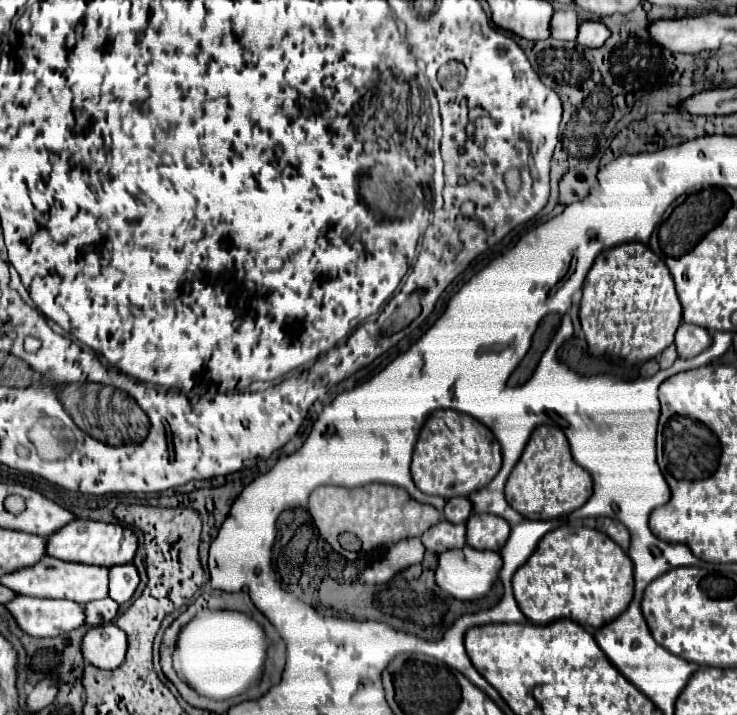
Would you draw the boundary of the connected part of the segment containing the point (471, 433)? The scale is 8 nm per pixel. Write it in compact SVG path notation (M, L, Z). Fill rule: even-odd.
M441 409L429 415L425 421L411 463L411 477L427 495L439 495L443 499L467 497L469 493L485 487L501 469L501 447L495 435L479 423L475 417Z

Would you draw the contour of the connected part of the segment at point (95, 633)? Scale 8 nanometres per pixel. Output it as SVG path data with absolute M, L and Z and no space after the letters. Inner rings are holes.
M113 623L91 627L83 637L83 657L99 669L117 669L127 655L127 635Z

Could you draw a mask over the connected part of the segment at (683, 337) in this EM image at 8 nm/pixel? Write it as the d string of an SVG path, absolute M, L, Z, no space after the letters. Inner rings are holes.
M681 323L677 333L675 333L677 353L683 359L689 359L689 357L695 357L695 355L703 353L705 349L709 349L711 343L713 343L711 333L707 329L701 329L699 325Z

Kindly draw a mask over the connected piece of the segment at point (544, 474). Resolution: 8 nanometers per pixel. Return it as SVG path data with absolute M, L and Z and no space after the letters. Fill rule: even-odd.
M539 425L533 431L529 445L525 447L521 459L511 471L511 477L505 485L505 495L507 495L509 505L517 513L521 513L525 519L547 521L547 519L555 519L559 515L571 513L573 509L583 505L587 501L587 495L579 499L581 493L577 493L583 489L593 489L593 481L591 481L591 475L573 461L565 433L555 425ZM567 497L575 497L577 507L565 509Z

